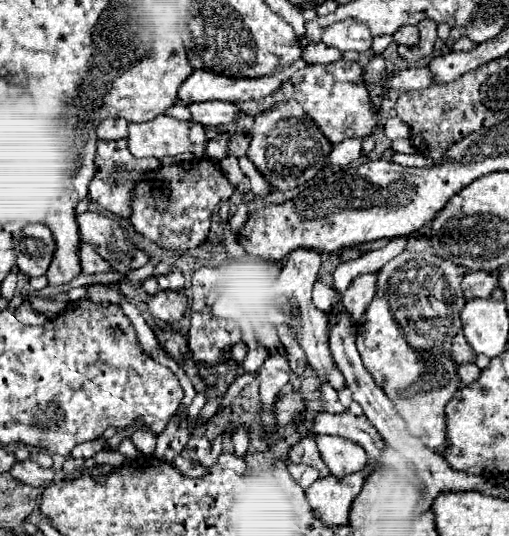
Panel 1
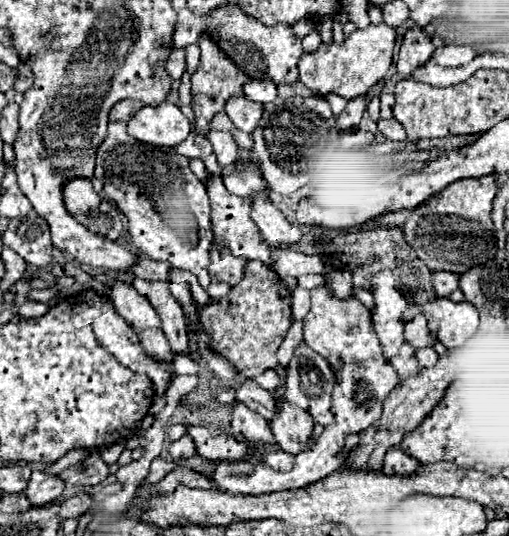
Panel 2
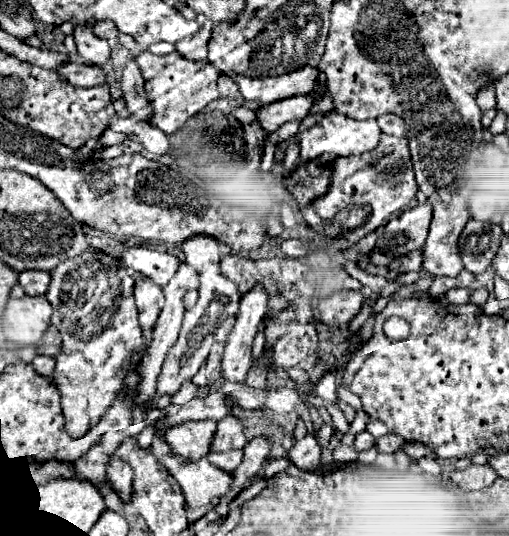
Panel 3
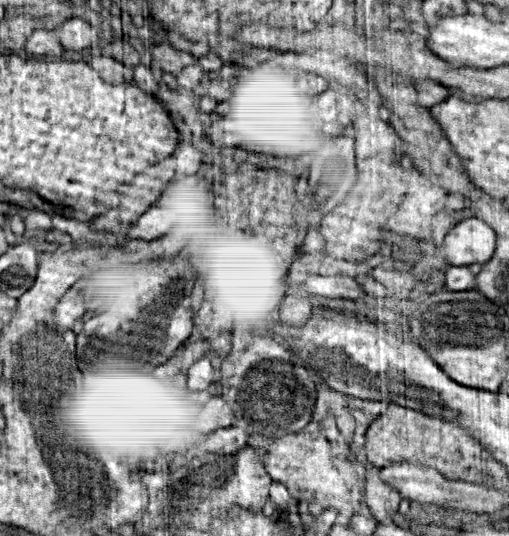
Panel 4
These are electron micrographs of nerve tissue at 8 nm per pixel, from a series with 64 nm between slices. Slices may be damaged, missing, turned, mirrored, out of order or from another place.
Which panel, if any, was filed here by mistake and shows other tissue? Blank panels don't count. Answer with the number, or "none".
none

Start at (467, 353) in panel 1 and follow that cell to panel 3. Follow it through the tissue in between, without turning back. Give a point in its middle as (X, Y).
(51, 344)

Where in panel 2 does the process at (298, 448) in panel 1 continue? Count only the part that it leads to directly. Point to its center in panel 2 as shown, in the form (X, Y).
(245, 424)

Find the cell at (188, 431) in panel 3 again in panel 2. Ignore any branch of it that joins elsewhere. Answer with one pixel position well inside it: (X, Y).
(291, 427)

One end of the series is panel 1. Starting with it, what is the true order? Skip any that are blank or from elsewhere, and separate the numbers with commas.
1, 3, 4, 2

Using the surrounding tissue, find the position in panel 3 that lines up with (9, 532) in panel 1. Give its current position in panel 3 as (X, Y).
(500, 535)

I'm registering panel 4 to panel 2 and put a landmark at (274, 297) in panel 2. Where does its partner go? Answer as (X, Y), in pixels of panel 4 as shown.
(289, 249)

